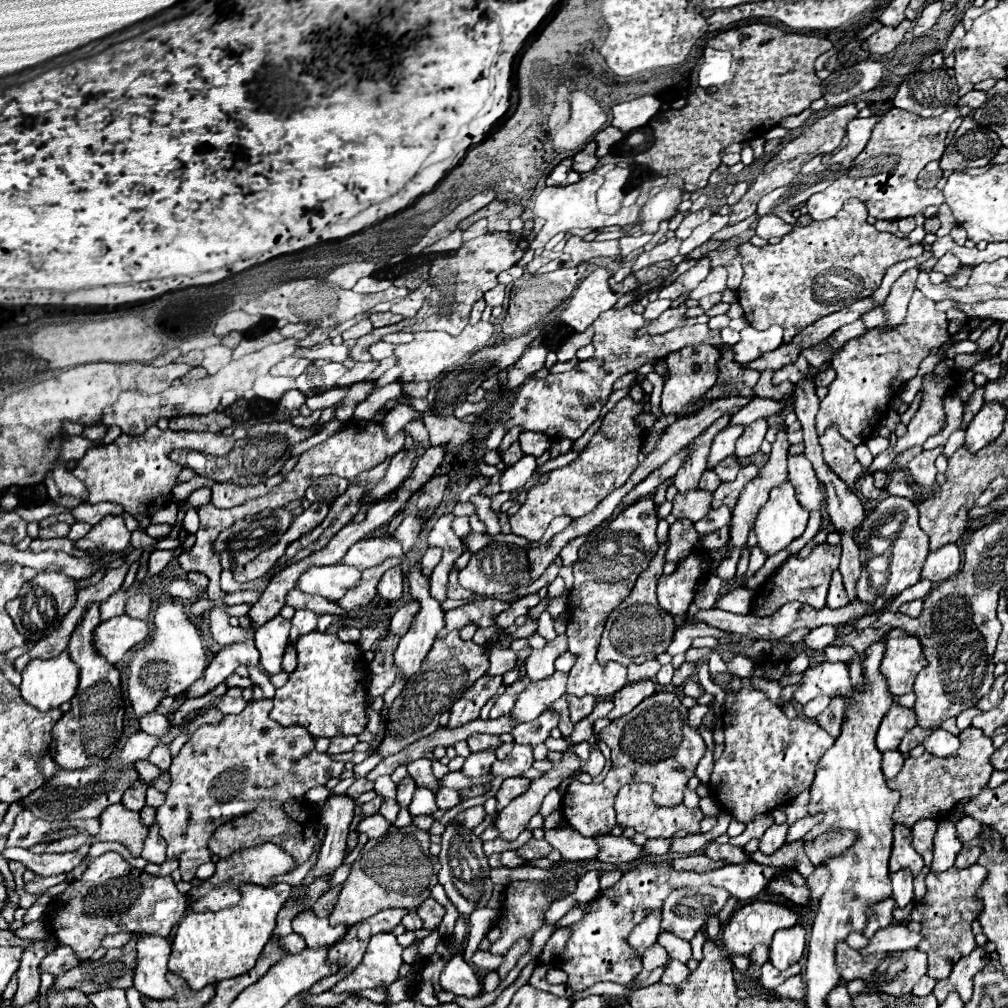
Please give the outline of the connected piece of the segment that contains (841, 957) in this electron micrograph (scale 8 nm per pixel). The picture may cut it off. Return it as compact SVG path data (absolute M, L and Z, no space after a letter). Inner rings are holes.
M845 942L837 944L835 950L837 956L837 970L841 978L847 982L861 978L867 982L875 982L879 992L893 994L893 996L903 996L913 990L913 986L921 980L921 976L927 974L927 954L913 948L913 950L903 950L903 952L887 952L887 954L871 954L871 956L861 956L857 950L849 948Z

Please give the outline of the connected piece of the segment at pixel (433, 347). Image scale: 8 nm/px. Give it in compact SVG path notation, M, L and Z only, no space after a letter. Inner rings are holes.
M479 320L477 324L469 324L459 336L451 334L439 334L439 332L415 332L413 340L409 344L399 344L395 346L395 358L397 366L403 370L399 382L409 384L409 382L421 382L421 380L435 380L441 372L451 372L453 366L459 368L465 364L467 356L473 354L475 350L487 346L491 342L491 336L495 332L495 326L491 322Z

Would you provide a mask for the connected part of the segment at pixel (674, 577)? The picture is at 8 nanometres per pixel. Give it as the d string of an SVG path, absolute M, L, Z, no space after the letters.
M691 554L683 562L679 562L673 574L661 576L657 584L657 598L661 608L675 618L677 626L681 626L681 620L685 620L683 616L687 614L687 608L693 602L697 582L701 578L703 578L703 568L697 554Z

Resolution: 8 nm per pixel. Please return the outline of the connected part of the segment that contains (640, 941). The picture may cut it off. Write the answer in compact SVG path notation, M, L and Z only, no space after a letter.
M661 910L649 912L649 916L637 928L633 928L629 936L629 944L633 944L633 948L637 948L637 952L643 954L657 940L659 922L661 922Z

